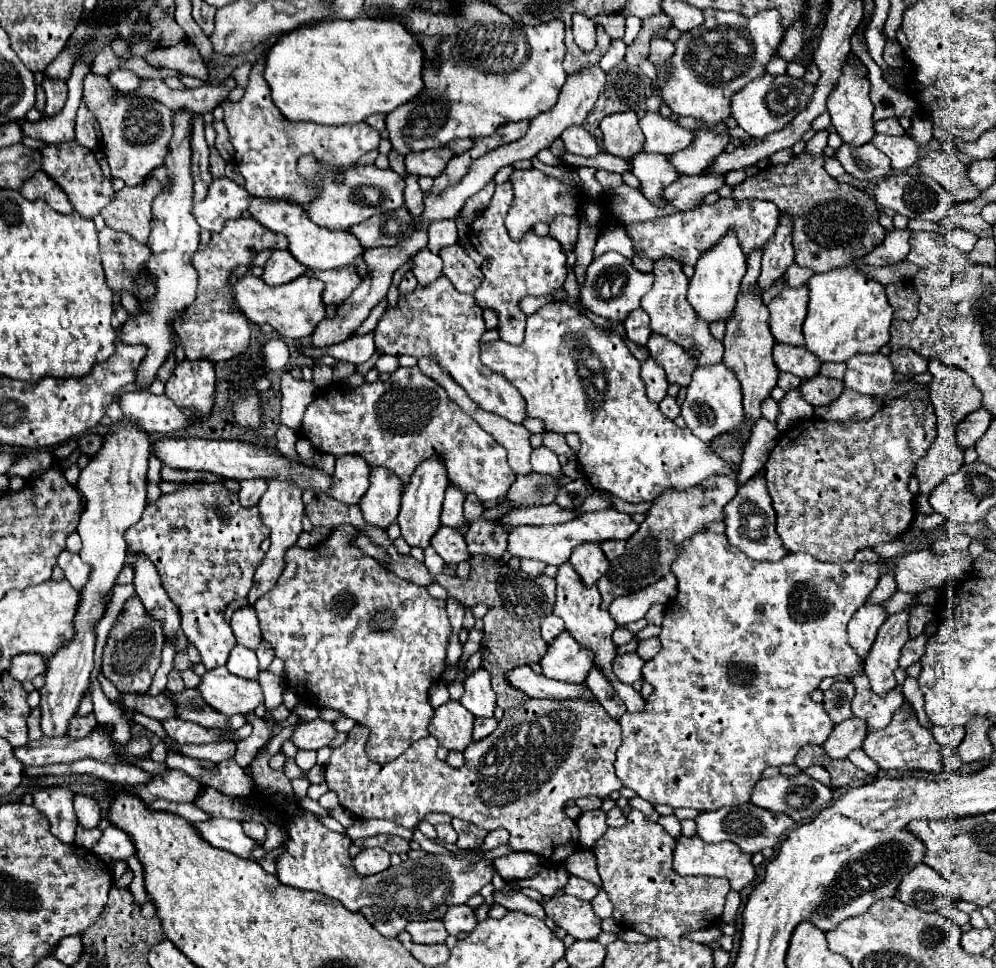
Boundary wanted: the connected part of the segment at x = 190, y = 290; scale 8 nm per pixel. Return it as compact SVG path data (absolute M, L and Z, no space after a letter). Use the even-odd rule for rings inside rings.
M175 112L175 136L171 138L171 152L167 156L167 170L169 170L169 180L171 186L161 192L155 202L153 202L153 224L151 224L151 236L149 236L149 246L151 246L151 260L145 264L145 268L155 276L157 280L157 292L151 300L141 300L141 306L147 314L139 318L131 318L123 328L121 328L121 338L123 342L139 342L147 344L147 356L143 364L139 366L141 374L137 376L137 384L149 386L155 376L159 366L165 362L167 354L175 348L171 324L173 318L195 300L195 290L197 290L197 272L191 264L191 258L199 246L199 226L195 218L191 216L193 208L193 178L189 174L189 158L191 158L191 148L189 148L189 132L191 132L191 118L193 114L185 112Z

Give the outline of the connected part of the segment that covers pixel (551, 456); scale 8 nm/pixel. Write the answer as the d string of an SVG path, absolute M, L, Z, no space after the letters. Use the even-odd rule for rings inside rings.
M539 446L537 450L533 450L531 466L539 474L551 474L555 478L561 478L561 464L557 460L557 454L545 446Z

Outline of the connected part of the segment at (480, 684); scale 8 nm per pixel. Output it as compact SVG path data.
M477 670L475 674L467 676L465 694L461 704L469 708L475 718L491 718L495 712L495 692L491 688L491 678L487 670Z

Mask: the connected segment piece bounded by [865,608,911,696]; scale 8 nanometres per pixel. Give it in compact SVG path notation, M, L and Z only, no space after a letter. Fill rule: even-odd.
M907 608L891 614L887 618L887 624L879 628L879 636L865 658L865 674L871 682L873 692L879 696L885 696L897 686L893 670L899 666L901 648L911 638L907 630L907 618Z

